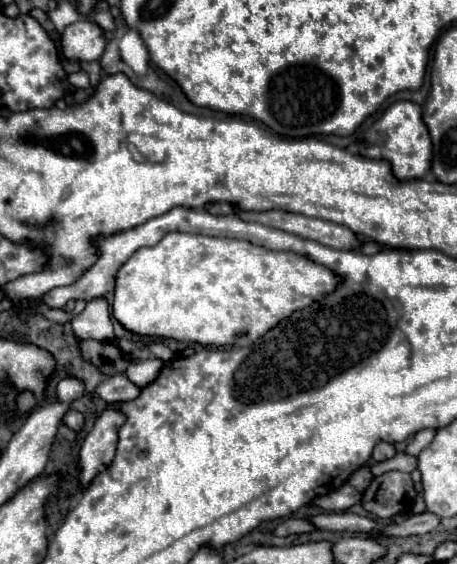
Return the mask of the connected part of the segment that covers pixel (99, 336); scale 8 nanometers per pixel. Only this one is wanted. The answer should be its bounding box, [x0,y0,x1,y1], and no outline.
[71,299,113,341]

